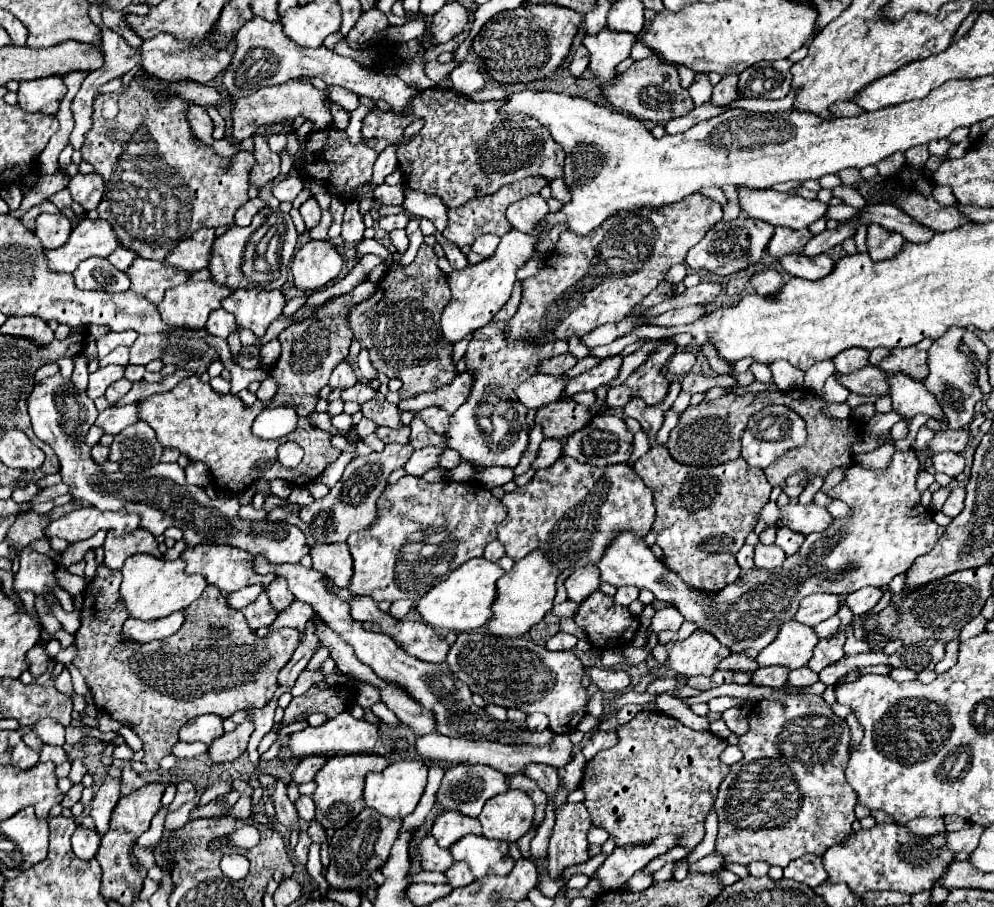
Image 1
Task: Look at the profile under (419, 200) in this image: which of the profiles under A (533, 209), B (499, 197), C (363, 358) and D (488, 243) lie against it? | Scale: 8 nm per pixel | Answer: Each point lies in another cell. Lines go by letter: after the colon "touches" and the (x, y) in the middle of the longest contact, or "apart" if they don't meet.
A: apart
B: touches (447, 219)
C: apart
D: apart

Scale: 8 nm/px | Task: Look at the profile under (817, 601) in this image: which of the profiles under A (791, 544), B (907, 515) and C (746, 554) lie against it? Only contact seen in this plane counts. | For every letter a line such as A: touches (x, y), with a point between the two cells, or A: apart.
A: apart
B: touches (812, 594)
C: apart

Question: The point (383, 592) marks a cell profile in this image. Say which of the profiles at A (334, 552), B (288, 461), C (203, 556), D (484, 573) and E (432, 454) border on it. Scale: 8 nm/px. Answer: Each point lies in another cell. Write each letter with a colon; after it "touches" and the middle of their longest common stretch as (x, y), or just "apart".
A: touches (352, 563)
B: apart
C: apart
D: touches (450, 574)
E: touches (414, 476)

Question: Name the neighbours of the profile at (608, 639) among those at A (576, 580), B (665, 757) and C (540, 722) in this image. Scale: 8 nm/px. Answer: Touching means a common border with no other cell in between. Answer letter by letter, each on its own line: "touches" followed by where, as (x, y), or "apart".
A: touches (587, 596)
B: apart
C: apart

